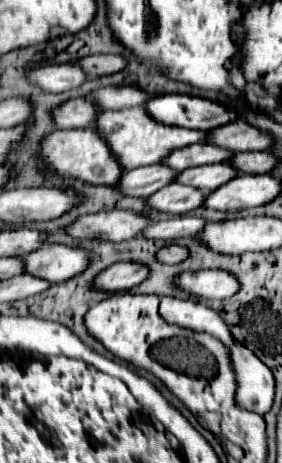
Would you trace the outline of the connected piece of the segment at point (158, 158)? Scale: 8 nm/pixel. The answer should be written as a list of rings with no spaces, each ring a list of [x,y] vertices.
[[[131,107],[121,111],[105,111],[97,117],[97,129],[99,133],[109,141],[113,153],[121,161],[125,169],[145,167],[161,163],[165,157],[169,157],[175,149],[183,149],[195,143],[207,143],[209,133],[197,131],[197,129],[185,129],[185,127],[171,127],[159,121],[153,121],[143,107]]]

